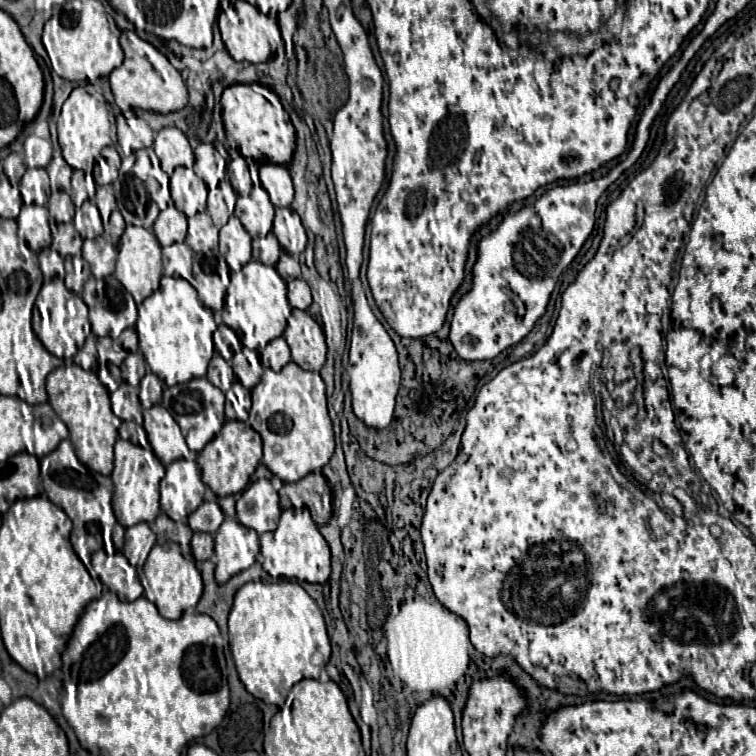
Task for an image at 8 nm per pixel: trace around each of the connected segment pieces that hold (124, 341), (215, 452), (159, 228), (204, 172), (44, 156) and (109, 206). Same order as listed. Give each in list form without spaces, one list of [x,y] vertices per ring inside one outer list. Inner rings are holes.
[[[127,328],[125,332],[121,332],[119,342],[127,352],[137,352],[137,332],[135,332],[135,328]]]
[[[227,420],[221,432],[197,454],[197,466],[201,468],[203,482],[213,490],[215,496],[229,496],[241,492],[257,464],[261,462],[261,436],[247,424],[239,420]]]
[[[171,204],[167,210],[159,214],[157,224],[153,224],[153,232],[161,246],[183,242],[187,234],[187,218]]]
[[[199,144],[195,148],[195,172],[205,180],[205,184],[217,184],[219,178],[215,174],[215,148],[213,144]]]
[[[29,136],[25,140],[25,164],[29,168],[45,168],[51,160],[51,140]]]
[[[111,184],[97,186],[95,203],[100,212],[103,225],[108,225],[109,218],[113,216],[113,212],[117,208],[113,186]]]

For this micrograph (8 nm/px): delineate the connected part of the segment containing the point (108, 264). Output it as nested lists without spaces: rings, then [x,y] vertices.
[[[97,236],[93,240],[83,242],[82,257],[89,262],[92,276],[99,280],[103,276],[113,274],[117,248],[107,242],[103,236]]]

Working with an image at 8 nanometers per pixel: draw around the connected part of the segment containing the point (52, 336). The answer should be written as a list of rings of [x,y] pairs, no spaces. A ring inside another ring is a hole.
[[[54,278],[43,284],[33,306],[33,330],[43,346],[57,358],[73,358],[87,336],[91,334],[88,308],[80,296],[67,289],[64,281]]]

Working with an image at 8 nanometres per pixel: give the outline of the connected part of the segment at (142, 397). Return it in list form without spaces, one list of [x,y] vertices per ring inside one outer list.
[[[148,371],[140,381],[139,386],[134,388],[139,389],[139,400],[143,411],[151,408],[153,404],[157,404],[162,399],[163,384],[151,371]]]

